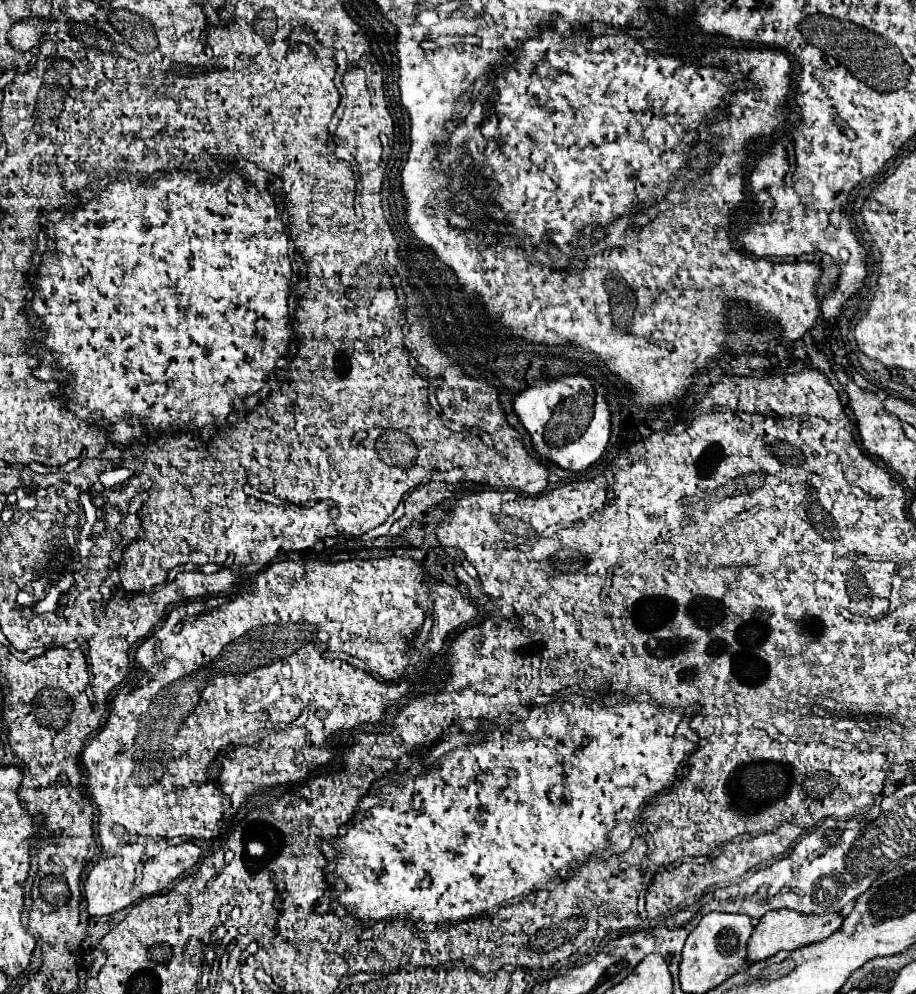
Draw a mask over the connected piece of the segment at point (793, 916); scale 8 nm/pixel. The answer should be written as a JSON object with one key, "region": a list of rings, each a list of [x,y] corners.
{"region":[[[775,909],[775,911],[767,911],[759,923],[755,925],[755,933],[751,935],[751,953],[747,955],[749,961],[759,961],[759,959],[767,959],[771,955],[775,955],[775,951],[781,949],[797,949],[799,945],[809,945],[815,941],[823,941],[825,937],[829,937],[831,933],[835,933],[841,923],[843,923],[843,915],[841,913],[825,913],[825,915],[807,915],[795,909]]]}

